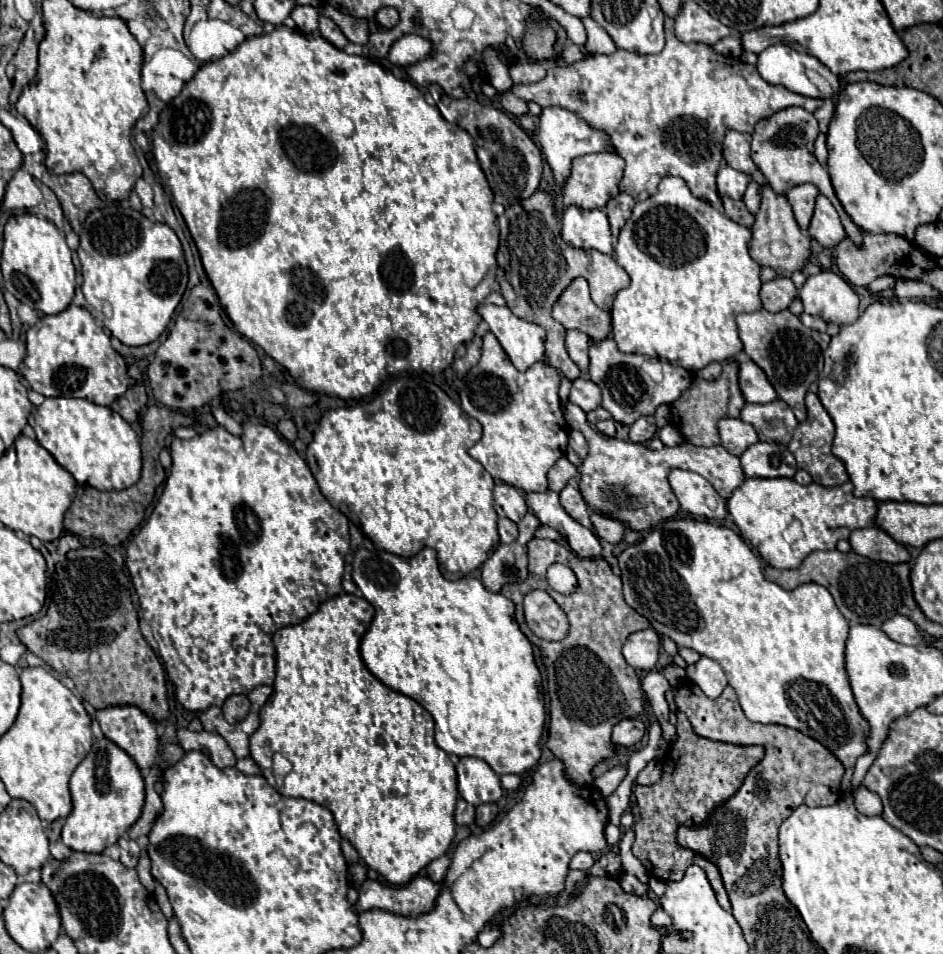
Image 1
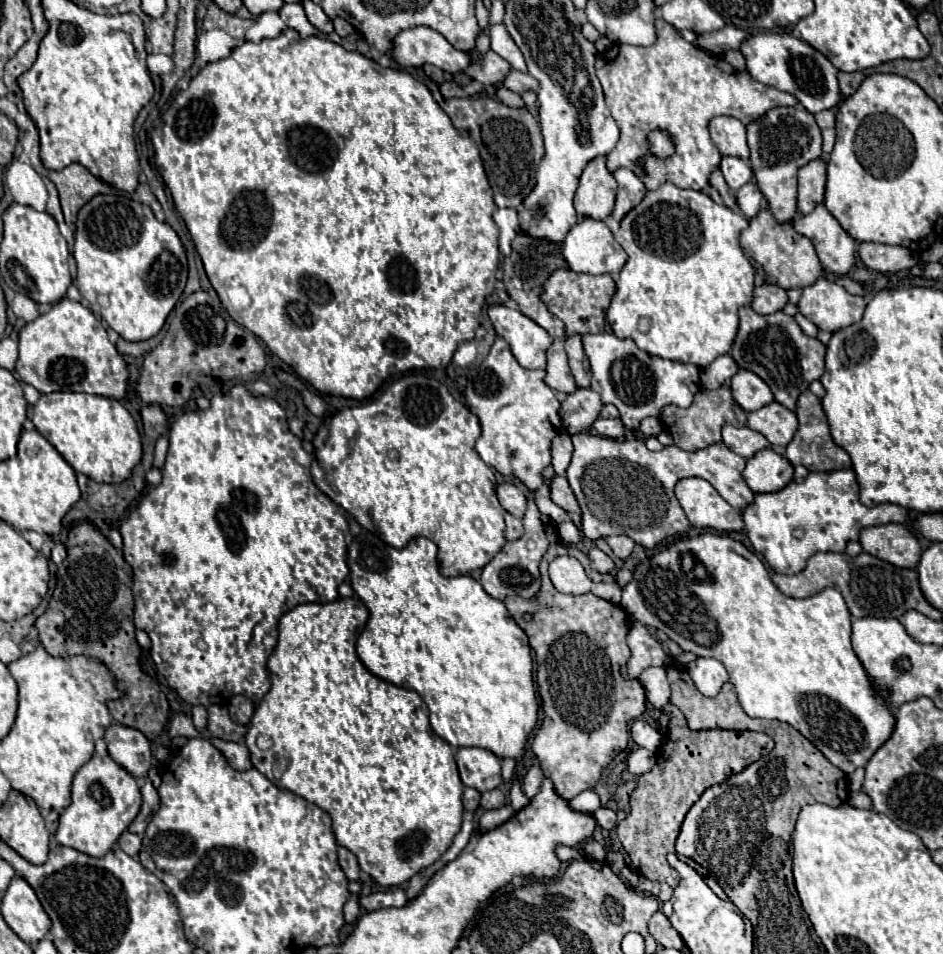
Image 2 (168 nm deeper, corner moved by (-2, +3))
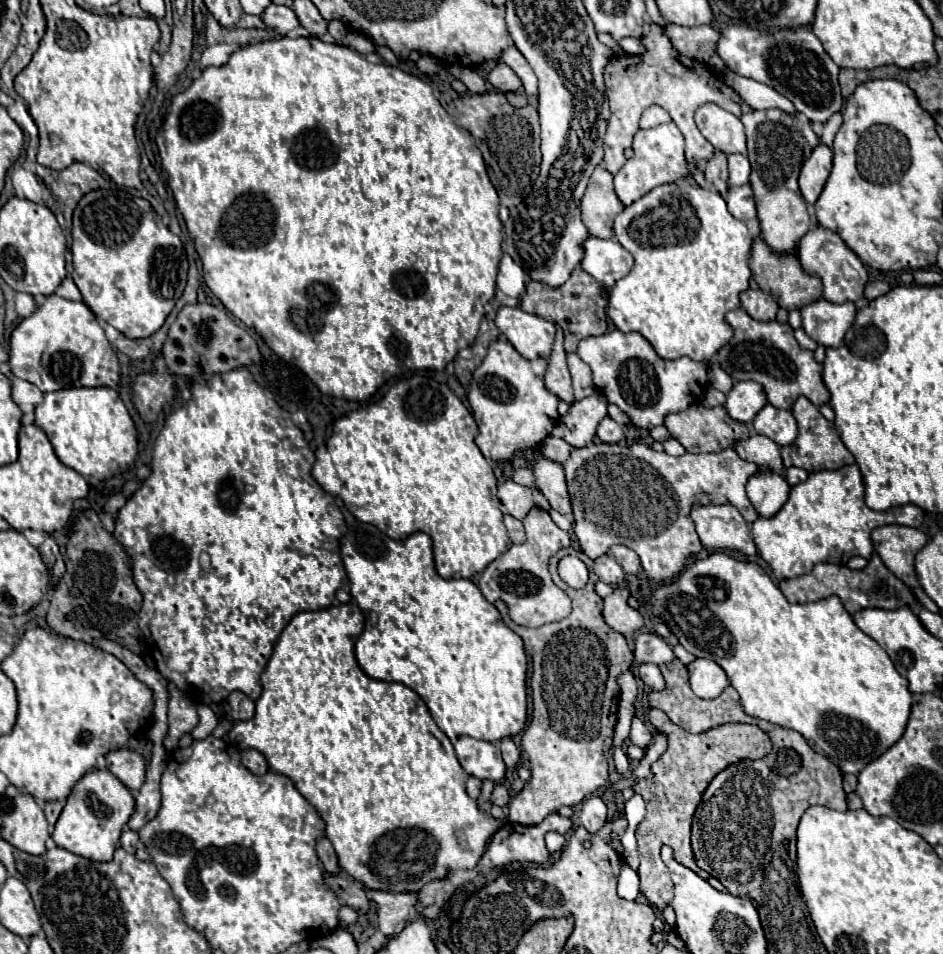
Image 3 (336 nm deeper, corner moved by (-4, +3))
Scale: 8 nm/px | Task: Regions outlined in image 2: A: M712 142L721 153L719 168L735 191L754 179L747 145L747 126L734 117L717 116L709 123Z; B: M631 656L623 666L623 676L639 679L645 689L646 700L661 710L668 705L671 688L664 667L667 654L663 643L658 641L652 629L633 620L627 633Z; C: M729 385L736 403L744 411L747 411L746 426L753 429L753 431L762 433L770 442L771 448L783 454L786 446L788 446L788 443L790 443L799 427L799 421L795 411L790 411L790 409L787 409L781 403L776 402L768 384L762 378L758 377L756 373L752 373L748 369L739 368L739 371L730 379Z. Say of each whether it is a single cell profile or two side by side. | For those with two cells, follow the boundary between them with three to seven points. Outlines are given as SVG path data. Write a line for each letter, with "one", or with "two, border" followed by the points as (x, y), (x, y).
A: two, border (721, 156), (738, 156), (748, 162)
B: two, border (663, 665), (648, 666), (638, 678)
C: two, border (774, 400), (760, 407), (747, 412)

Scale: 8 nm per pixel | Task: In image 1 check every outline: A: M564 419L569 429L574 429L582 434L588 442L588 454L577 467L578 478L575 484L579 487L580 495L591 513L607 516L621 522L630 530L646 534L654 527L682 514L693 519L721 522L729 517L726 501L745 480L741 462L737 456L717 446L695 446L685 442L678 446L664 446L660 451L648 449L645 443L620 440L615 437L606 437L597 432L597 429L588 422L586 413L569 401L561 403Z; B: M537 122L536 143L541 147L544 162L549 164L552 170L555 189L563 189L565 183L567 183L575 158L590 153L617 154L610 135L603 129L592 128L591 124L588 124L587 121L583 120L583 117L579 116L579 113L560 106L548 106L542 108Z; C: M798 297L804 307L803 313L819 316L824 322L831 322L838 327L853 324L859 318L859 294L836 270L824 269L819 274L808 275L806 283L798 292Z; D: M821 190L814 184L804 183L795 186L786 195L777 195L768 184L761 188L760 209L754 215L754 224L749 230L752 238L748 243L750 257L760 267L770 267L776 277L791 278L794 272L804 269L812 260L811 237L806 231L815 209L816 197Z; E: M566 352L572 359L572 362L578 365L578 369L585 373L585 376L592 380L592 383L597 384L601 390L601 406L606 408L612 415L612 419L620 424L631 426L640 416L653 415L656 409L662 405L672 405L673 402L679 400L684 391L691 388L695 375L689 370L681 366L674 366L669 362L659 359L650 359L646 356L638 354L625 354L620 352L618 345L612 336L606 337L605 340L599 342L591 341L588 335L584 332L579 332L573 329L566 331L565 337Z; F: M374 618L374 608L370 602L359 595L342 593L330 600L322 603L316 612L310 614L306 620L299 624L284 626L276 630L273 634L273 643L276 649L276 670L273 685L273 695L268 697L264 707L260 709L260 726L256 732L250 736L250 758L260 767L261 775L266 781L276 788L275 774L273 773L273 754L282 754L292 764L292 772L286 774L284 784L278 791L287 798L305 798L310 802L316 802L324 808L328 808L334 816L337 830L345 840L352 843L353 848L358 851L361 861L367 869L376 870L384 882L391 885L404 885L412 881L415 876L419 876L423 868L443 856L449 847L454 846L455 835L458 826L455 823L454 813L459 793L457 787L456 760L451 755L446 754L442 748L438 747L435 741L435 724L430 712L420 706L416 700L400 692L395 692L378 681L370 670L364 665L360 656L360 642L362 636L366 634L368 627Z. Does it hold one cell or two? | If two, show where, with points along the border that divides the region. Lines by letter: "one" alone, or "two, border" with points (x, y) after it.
A: two, border (726, 500), (699, 473), (675, 468), (668, 473), (667, 479), (681, 511)
B: one
C: one
D: two, border (785, 195), (795, 221), (805, 232)
E: two, border (591, 341), (587, 348), (588, 368), (585, 373)
F: one

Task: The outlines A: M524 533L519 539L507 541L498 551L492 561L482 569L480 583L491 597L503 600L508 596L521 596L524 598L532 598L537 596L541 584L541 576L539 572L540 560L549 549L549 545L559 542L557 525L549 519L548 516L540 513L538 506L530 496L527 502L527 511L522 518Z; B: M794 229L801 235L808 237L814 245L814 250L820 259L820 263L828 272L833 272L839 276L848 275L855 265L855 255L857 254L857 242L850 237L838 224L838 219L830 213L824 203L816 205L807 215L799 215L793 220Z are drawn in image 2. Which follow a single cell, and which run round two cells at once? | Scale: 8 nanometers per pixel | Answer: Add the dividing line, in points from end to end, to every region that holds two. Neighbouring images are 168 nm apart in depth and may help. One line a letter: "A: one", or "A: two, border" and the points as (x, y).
A: one
B: one

